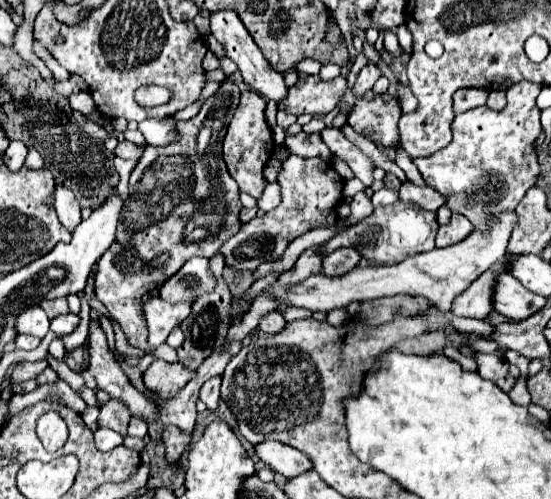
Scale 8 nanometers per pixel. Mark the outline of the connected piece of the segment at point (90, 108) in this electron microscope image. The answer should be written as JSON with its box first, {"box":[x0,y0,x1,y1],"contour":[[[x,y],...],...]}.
{"box":[69,92,96,115],"contour":[[[89,92],[72,93],[69,97],[70,107],[85,115],[89,115],[96,110],[96,105]]]}

